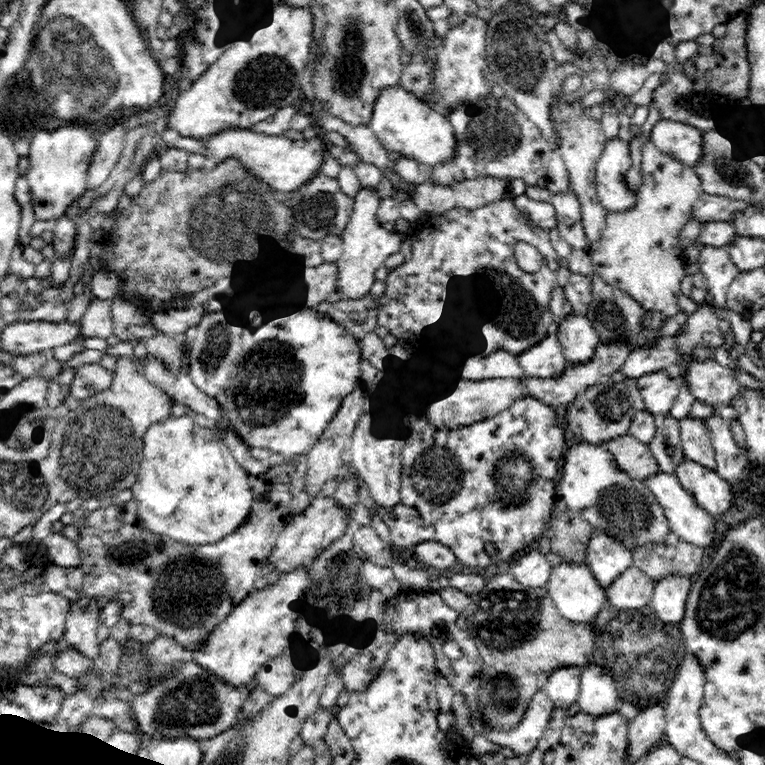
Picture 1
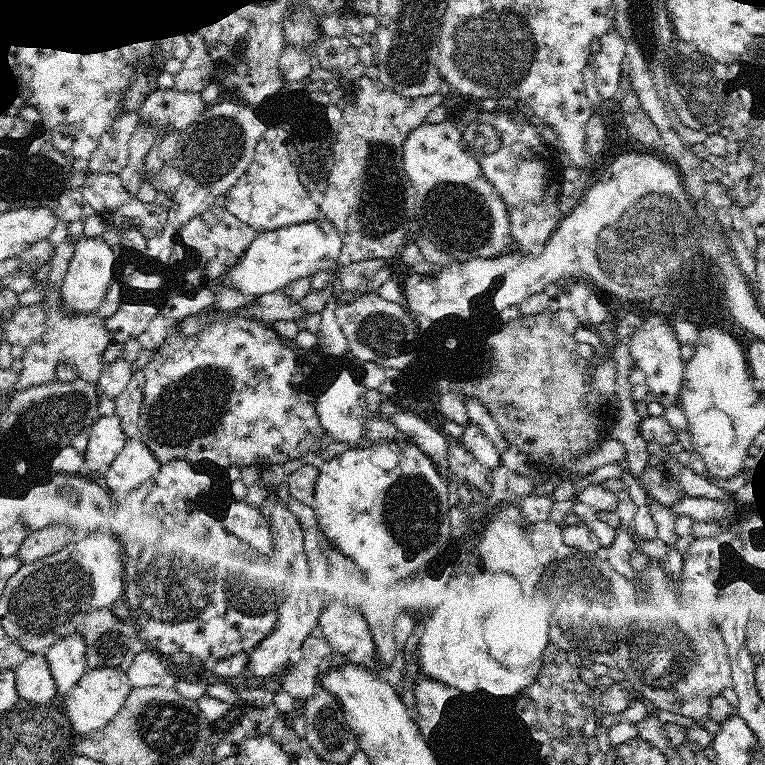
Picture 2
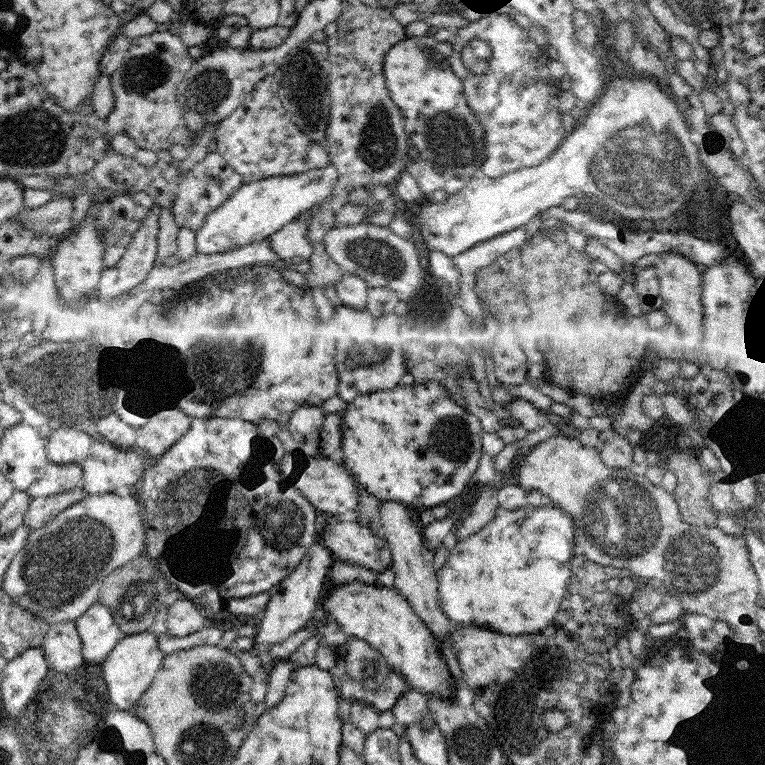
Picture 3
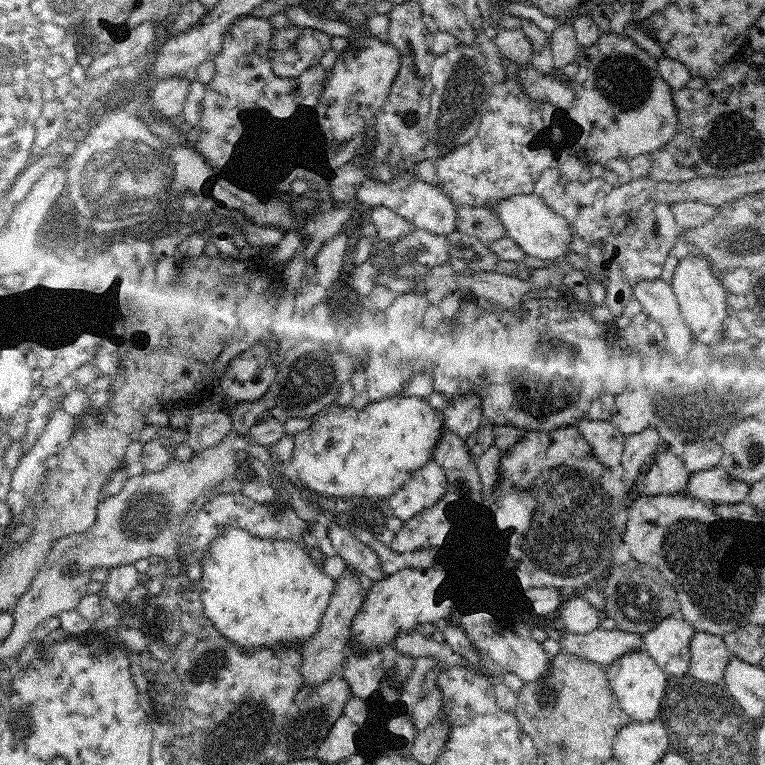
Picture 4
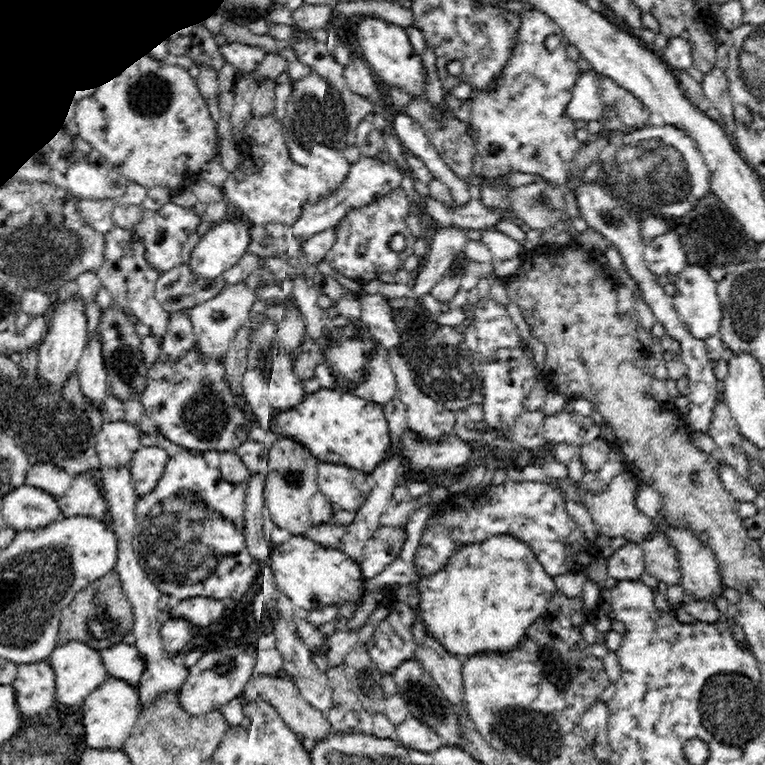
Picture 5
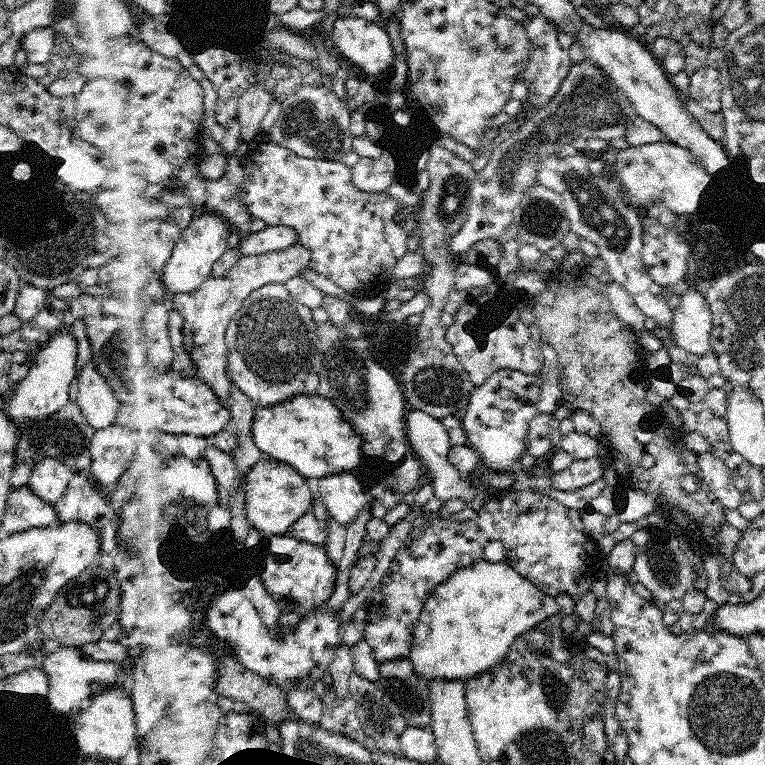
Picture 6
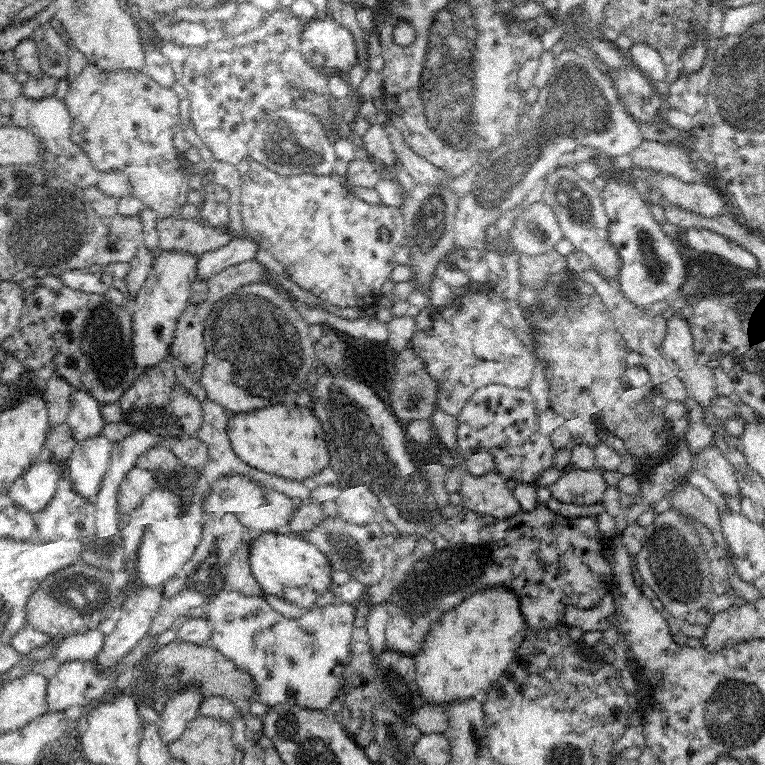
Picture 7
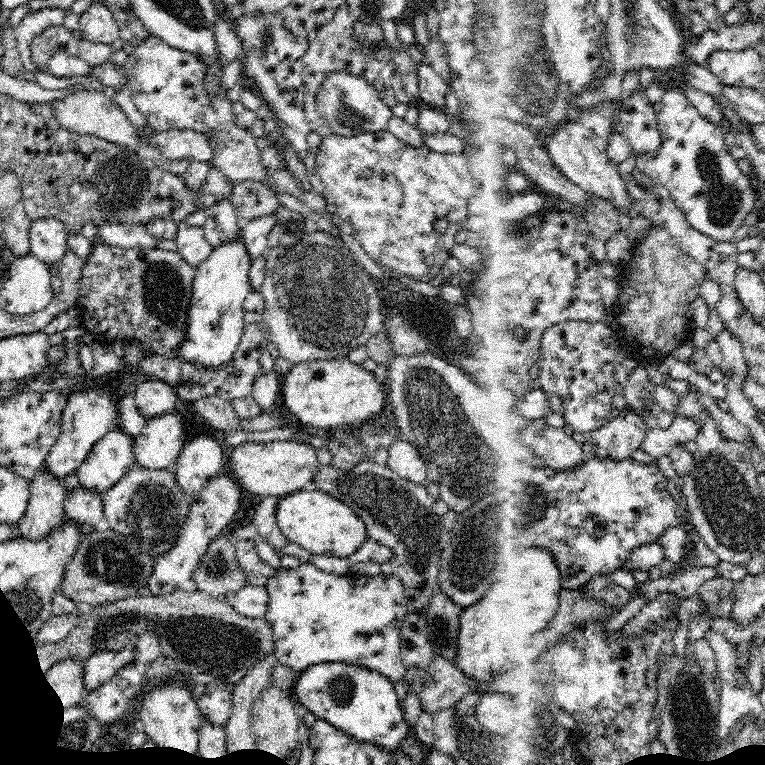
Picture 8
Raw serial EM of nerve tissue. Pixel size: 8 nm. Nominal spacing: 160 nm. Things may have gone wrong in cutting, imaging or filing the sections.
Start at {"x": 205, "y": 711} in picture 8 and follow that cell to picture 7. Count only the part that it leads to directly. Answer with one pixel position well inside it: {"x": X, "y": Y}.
{"x": 183, "y": 708}

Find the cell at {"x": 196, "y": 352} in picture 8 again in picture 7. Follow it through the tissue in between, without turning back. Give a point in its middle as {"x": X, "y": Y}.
{"x": 157, "y": 306}

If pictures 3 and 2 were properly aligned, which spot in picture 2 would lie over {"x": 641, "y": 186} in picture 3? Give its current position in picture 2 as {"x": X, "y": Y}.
{"x": 637, "y": 278}

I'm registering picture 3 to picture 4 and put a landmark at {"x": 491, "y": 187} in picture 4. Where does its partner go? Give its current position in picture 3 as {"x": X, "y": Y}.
{"x": 274, "y": 184}

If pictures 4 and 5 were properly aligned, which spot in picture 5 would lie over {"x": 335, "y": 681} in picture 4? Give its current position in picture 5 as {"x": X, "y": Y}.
{"x": 421, "y": 670}

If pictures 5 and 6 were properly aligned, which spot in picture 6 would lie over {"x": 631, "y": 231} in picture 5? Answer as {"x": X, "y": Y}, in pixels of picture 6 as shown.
{"x": 628, "y": 238}

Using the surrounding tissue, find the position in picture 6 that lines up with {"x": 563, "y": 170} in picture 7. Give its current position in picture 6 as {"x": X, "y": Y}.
{"x": 574, "y": 161}

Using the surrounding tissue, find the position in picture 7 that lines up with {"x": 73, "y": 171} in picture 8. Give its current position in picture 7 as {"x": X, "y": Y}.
{"x": 7, "y": 209}

